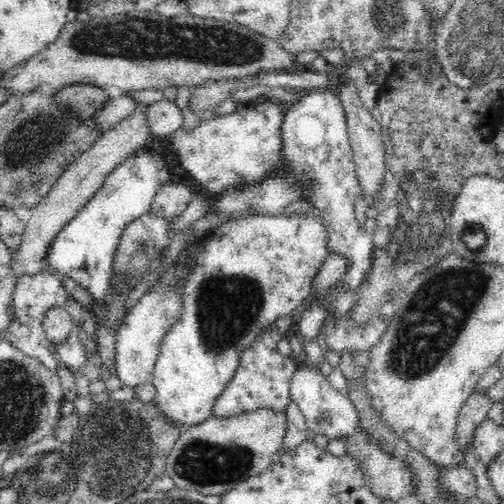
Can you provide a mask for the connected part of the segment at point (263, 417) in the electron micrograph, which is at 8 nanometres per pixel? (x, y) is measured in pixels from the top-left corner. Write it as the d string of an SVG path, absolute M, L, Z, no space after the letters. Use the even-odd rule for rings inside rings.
M270 408L248 411L226 419L213 416L203 424L182 430L169 456L165 458L165 472L174 480L176 487L184 490L198 491L205 495L219 495L231 491L233 486L264 473L273 464L272 456L282 449L287 424L285 412Z

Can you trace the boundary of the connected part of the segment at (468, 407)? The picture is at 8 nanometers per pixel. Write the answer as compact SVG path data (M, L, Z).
M476 391L462 406L458 426L456 426L456 442L462 452L474 442L476 430L487 419L488 411L492 408L493 403L494 401L488 397L488 394Z

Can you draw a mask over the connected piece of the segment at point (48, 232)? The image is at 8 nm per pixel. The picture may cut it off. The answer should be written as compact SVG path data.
M139 103L129 116L102 133L84 154L67 166L54 183L48 197L31 208L32 215L25 223L20 244L11 258L11 273L16 279L24 274L34 276L42 270L48 271L46 258L48 258L52 240L58 236L60 228L64 228L80 208L84 208L88 200L100 191L108 174L122 160L151 143L153 135L150 134L150 127L146 121L146 112L148 112L148 105Z

